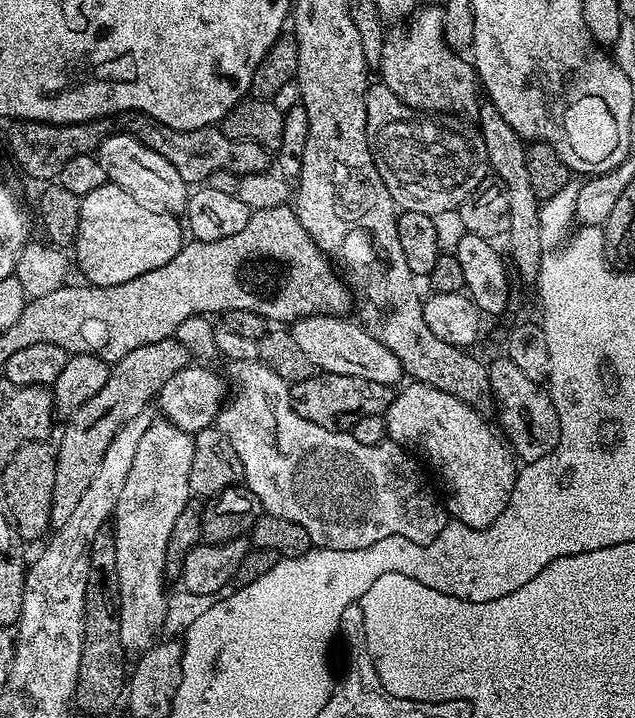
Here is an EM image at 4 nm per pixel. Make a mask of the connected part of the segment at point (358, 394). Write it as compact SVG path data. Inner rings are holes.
M317 371L310 378L291 385L292 405L302 418L323 428L348 430L358 418L383 416L392 405L393 385L370 382L370 378L350 378L350 374Z

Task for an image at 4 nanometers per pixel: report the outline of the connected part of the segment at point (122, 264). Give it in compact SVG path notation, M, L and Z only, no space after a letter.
M111 182L98 186L98 190L90 190L90 194L80 197L80 213L78 214L78 234L74 245L74 264L80 267L85 281L98 286L118 286L122 282L130 282L130 278L138 278L138 274L146 274L150 270L158 270L158 266L166 266L174 254L184 247L186 232L175 215L170 212L159 212L157 208L147 208L142 202L130 198L126 190L122 190Z

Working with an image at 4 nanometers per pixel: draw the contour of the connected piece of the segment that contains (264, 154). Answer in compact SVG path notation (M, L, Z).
M117 112L115 116L103 116L97 120L87 120L77 124L47 124L37 120L14 120L7 125L8 152L12 160L32 180L52 182L59 177L62 166L78 154L93 155L108 136L133 136L138 142L150 146L154 154L162 154L178 174L182 174L185 184L199 185L207 181L210 174L218 170L232 172L235 176L245 176L255 172L269 171L269 149L249 140L231 140L221 134L219 127L209 126L198 130L174 130L144 112Z

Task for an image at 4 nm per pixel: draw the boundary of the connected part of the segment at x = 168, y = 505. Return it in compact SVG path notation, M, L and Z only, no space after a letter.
M152 422L135 451L134 462L126 474L125 486L118 497L114 513L116 533L116 565L118 566L118 615L120 618L120 637L125 653L141 654L157 643L168 612L168 596L164 593L164 566L166 564L166 542L170 542L170 530L178 519L182 506L192 496L190 490L190 466L193 462L194 439L178 426L169 422Z

